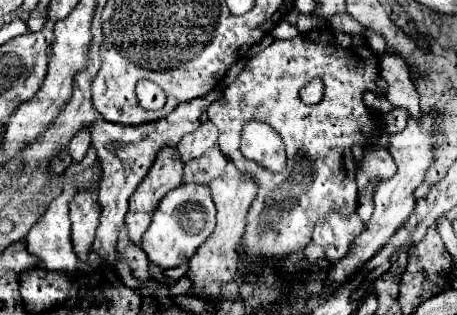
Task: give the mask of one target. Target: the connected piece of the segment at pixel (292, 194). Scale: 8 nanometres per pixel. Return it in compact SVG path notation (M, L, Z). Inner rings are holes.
M322 26L322 28L316 28L316 30L306 32L306 34L302 34L302 36L298 34L296 38L290 38L290 40L274 40L268 48L260 50L260 52L246 64L246 68L238 74L238 78L236 78L230 86L226 86L224 96L222 96L220 100L216 100L216 102L212 104L212 108L206 110L208 118L210 118L210 120L216 124L216 128L220 130L220 136L218 136L218 146L220 146L220 150L222 150L224 154L230 156L230 160L236 164L236 168L240 170L242 176L248 176L248 178L250 178L252 182L256 182L256 186L258 186L258 194L256 194L256 198L254 198L254 202L252 202L252 206L250 206L250 210L248 210L248 216L246 216L244 238L240 238L240 246L238 246L238 252L240 252L240 254L252 256L254 262L258 262L262 256L280 256L280 258L284 258L284 256L290 256L290 254L302 254L304 248L312 242L312 228L316 226L316 220L324 218L324 214L328 214L328 212L340 212L340 214L344 214L344 216L350 216L352 212L356 212L356 208L358 208L358 190L356 190L356 182L354 182L356 164L354 164L354 160L352 160L352 156L350 156L350 146L356 144L356 142L358 142L358 144L370 144L370 140L372 140L372 138L370 138L370 132L372 132L374 128L378 128L376 112L370 110L370 108L366 108L364 102L362 102L362 92L364 92L364 90L378 92L378 88L376 88L376 72L378 72L378 56L368 48L368 44L364 42L362 36L352 36L352 34L346 34L346 32L340 32L340 30L332 30L332 28L328 28L328 26ZM314 78L320 78L320 80L324 82L324 96L322 96L322 100L320 100L318 104L308 106L308 104L304 104L302 98L300 98L300 88L304 88L304 86L306 86L308 82L312 82ZM248 122L264 122L264 124L268 124L270 128L274 128L274 130L282 136L282 142L284 142L284 146L286 146L286 160L288 160L288 164L286 164L286 168L284 168L282 172L274 174L274 172L270 172L270 170L266 170L266 168L260 168L256 162L252 162L252 160L248 160L248 158L242 156L242 152L240 152L240 138L242 138L242 128L244 128Z

